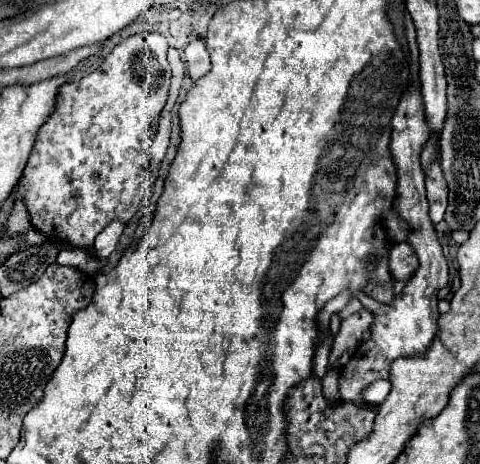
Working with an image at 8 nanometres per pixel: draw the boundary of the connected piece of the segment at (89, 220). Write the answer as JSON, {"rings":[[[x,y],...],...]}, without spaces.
{"rings":[[[142,32],[124,38],[104,62],[78,82],[64,84],[56,96],[54,112],[36,134],[30,160],[24,168],[16,198],[24,198],[30,222],[48,238],[68,240],[76,248],[92,246],[96,234],[112,220],[128,222],[152,196],[152,190],[138,190],[148,178],[146,146],[158,130],[160,112],[168,98],[170,66],[166,62],[168,42],[160,32]]]}

